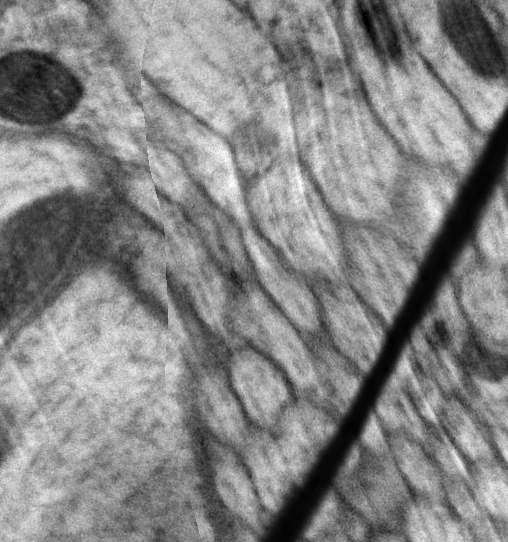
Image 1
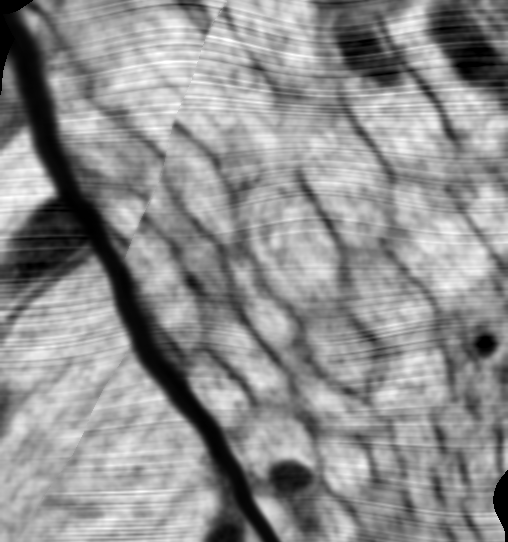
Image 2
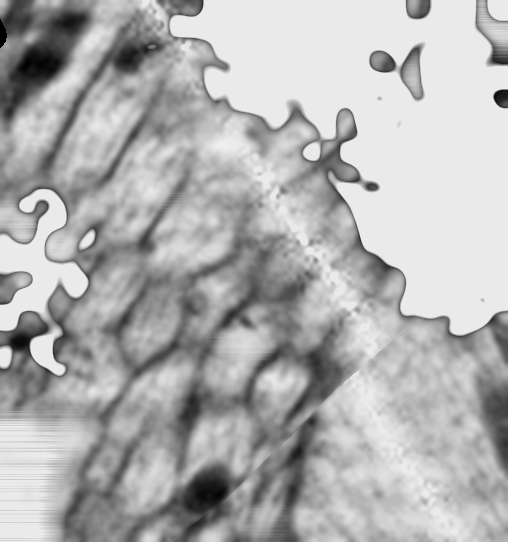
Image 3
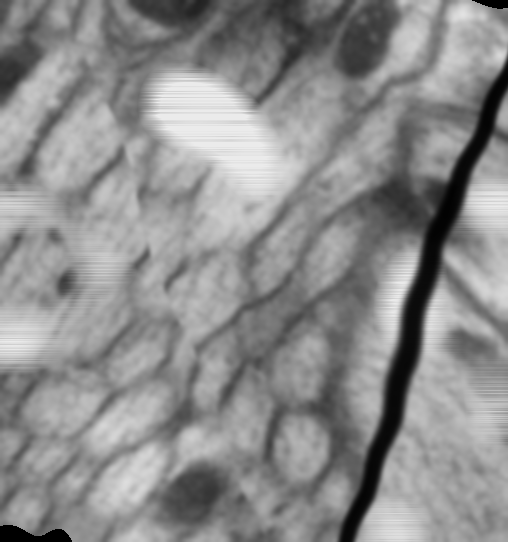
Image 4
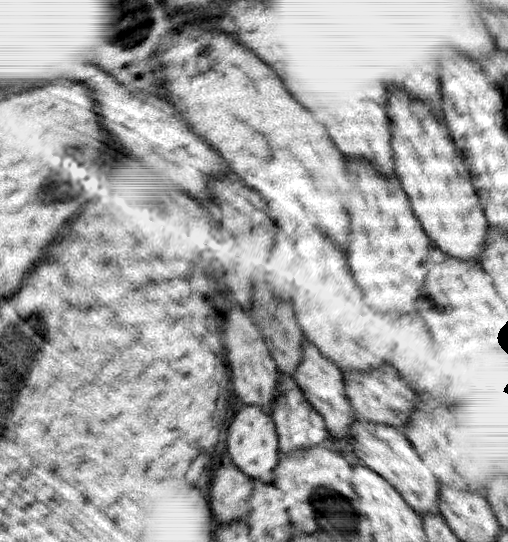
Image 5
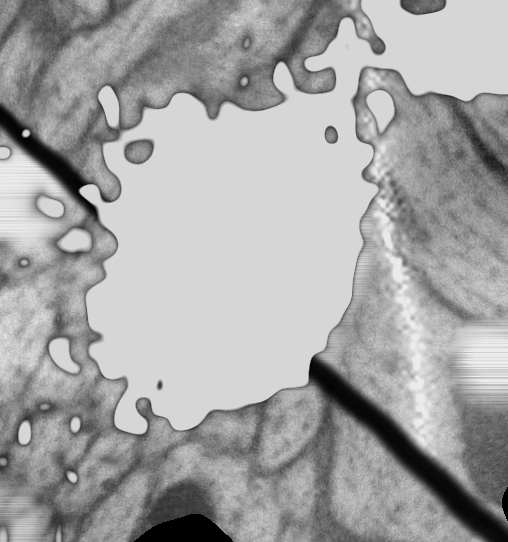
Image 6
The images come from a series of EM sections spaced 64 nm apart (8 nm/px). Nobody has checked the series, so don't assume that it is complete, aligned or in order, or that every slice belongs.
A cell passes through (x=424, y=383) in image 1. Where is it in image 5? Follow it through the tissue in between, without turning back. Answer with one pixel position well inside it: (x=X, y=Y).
(x=503, y=495)

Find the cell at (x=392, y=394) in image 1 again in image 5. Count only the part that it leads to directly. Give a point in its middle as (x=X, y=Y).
(x=470, y=515)

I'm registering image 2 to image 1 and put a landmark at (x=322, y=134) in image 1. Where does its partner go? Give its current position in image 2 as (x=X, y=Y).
(x=309, y=143)

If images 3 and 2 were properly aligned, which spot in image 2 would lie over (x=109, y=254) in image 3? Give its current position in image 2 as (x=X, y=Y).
(x=391, y=268)

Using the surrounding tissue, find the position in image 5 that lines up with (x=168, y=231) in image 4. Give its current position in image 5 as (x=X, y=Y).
(x=356, y=188)

